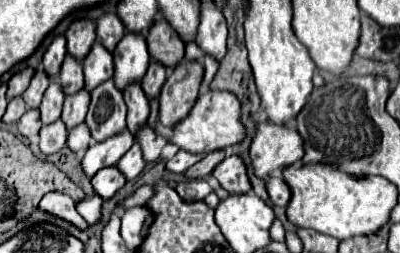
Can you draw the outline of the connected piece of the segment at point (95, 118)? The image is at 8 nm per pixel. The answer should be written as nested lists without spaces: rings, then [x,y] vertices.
[[[101,83],[91,93],[91,105],[87,113],[87,127],[91,131],[93,141],[101,143],[113,135],[119,135],[127,129],[127,105],[123,101],[123,95],[115,89],[111,83]]]

